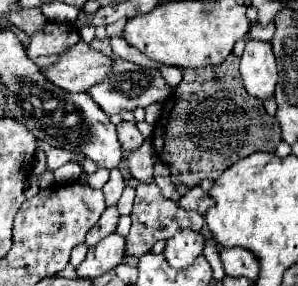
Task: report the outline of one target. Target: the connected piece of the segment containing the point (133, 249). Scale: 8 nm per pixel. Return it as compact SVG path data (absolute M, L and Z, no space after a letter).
M139 184L137 186L137 198L135 198L135 204L133 204L133 212L131 212L131 232L127 234L125 242L125 254L129 256L143 256L147 254L153 244L157 240L167 240L171 238L177 230L183 230L183 228L189 228L189 230L195 230L195 232L201 232L203 230L203 216L199 212L191 212L191 210L183 210L177 206L177 202L169 200L169 198L163 198L161 192L159 192L159 186L157 184Z

